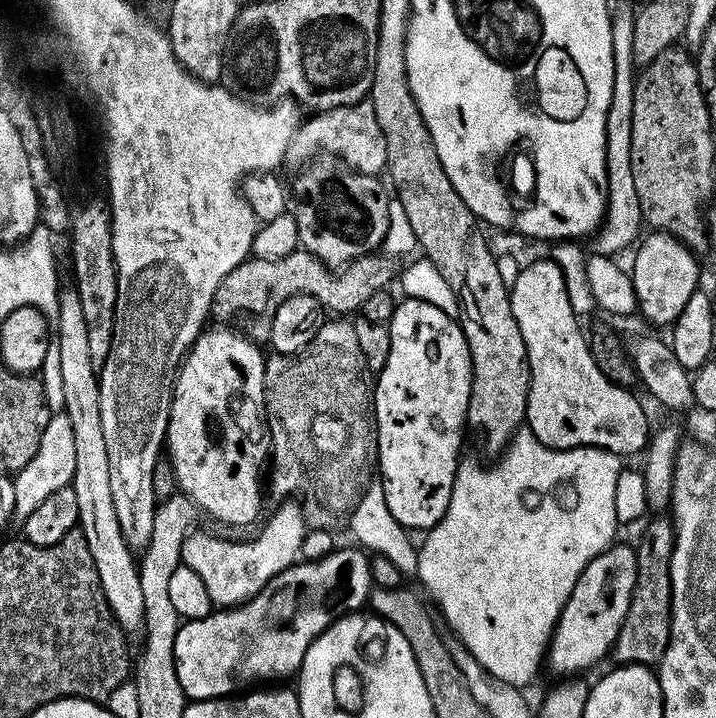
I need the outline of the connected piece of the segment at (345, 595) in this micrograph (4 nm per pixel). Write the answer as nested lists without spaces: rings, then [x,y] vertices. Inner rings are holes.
[[[337,547],[318,560],[304,560],[282,570],[256,596],[243,604],[213,611],[197,620],[184,620],[176,631],[174,658],[178,682],[185,697],[193,700],[218,700],[227,698],[249,686],[256,686],[259,680],[272,680],[275,676],[299,673],[300,664],[306,658],[306,650],[341,616],[356,614],[369,603],[374,591],[370,556],[363,547]]]

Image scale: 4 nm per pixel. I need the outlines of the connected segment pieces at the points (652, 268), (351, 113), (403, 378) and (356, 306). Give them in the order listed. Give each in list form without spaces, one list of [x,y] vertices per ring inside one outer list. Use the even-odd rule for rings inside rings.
[[[654,230],[647,234],[637,245],[639,248],[634,256],[632,268],[630,267],[631,280],[639,313],[650,323],[666,328],[674,323],[692,294],[699,289],[699,259],[684,243],[668,232]]]
[[[365,98],[358,104],[350,106],[338,106],[329,112],[317,112],[309,115],[301,123],[294,138],[288,147],[287,163],[295,166],[303,166],[321,153],[338,154],[343,163],[349,164],[351,168],[358,169],[367,176],[376,176],[383,173],[388,166],[388,154],[386,138],[382,132],[382,126],[378,122],[378,114],[371,99]],[[340,152],[340,153],[336,153]]]
[[[401,299],[393,307],[392,321],[390,322],[390,354],[386,358],[386,366],[375,377],[375,414],[377,422],[377,432],[379,434],[379,454],[377,456],[377,467],[380,474],[385,479],[381,481],[381,486],[385,490],[385,502],[391,511],[391,515],[396,522],[407,530],[415,532],[421,530],[426,532],[433,528],[444,516],[449,508],[450,495],[453,493],[453,482],[456,477],[457,466],[460,461],[460,446],[462,444],[462,434],[466,432],[468,416],[468,399],[472,397],[472,359],[470,350],[466,346],[464,331],[460,329],[459,323],[453,317],[446,315],[437,304],[431,304],[428,300]]]
[[[303,248],[292,251],[281,259],[260,259],[250,256],[222,280],[212,299],[211,317],[224,326],[239,326],[248,339],[256,344],[269,343],[272,324],[278,306],[294,296],[312,296],[321,307],[338,316],[357,313],[371,295],[385,291],[403,271],[401,257],[383,252],[368,253],[353,260],[339,273],[328,269],[321,260]]]

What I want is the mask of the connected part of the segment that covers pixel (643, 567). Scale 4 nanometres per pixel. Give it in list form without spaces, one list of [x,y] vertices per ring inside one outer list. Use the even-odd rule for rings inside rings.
[[[667,515],[660,516],[648,524],[640,545],[635,545],[636,554],[636,581],[634,594],[630,598],[630,610],[626,610],[626,618],[620,627],[618,638],[614,642],[610,656],[616,659],[617,665],[647,664],[659,665],[661,658],[666,654],[666,646],[672,637],[672,587],[670,586],[670,558],[672,557],[672,541],[674,539],[674,524]]]

